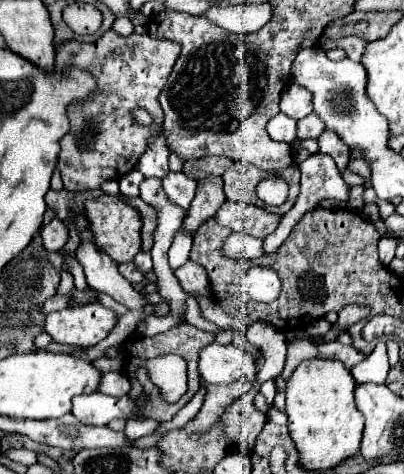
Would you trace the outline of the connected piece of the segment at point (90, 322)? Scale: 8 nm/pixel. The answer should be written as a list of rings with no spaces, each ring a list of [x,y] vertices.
[[[100,301],[66,307],[46,315],[44,329],[56,343],[94,347],[116,325],[118,313]]]

